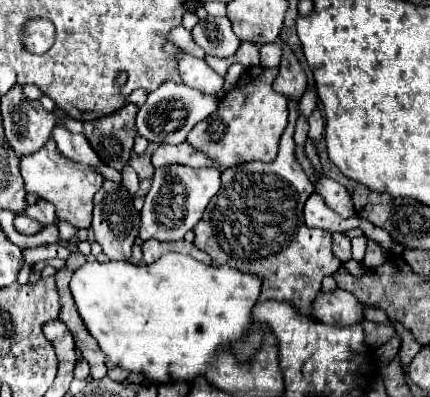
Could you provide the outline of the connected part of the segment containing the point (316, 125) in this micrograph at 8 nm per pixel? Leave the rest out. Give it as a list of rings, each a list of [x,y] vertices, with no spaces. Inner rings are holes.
[[[315,108],[313,114],[309,116],[309,126],[311,126],[311,130],[309,130],[309,138],[313,138],[315,142],[319,142],[321,134],[323,134],[323,124],[325,124],[325,120],[323,120],[323,116],[321,116],[321,110]]]

